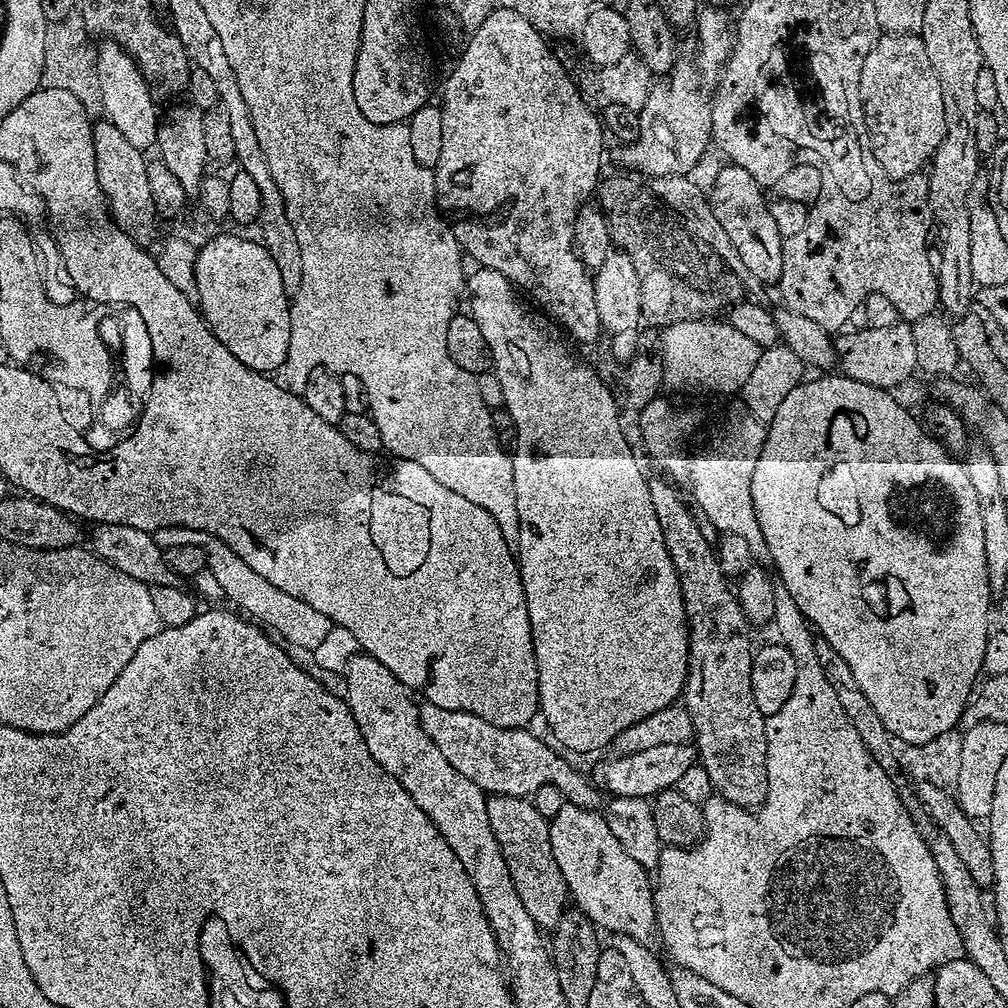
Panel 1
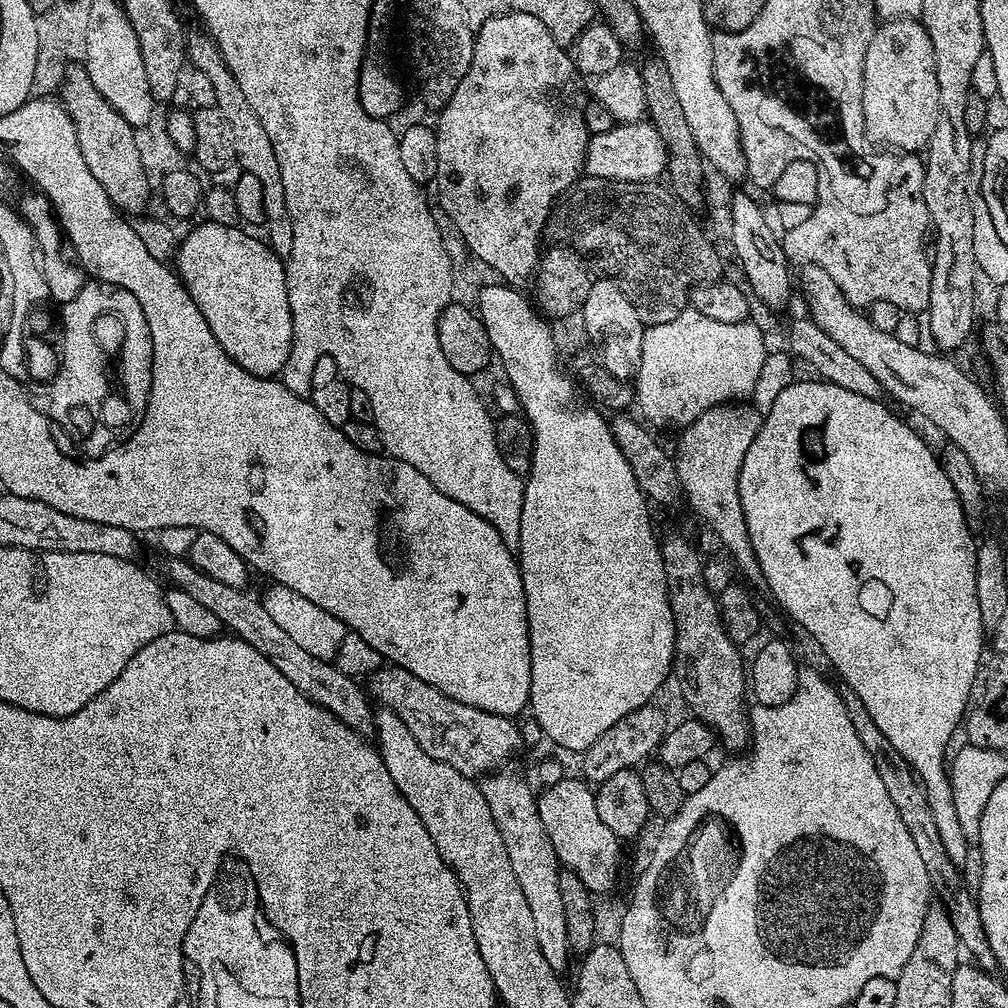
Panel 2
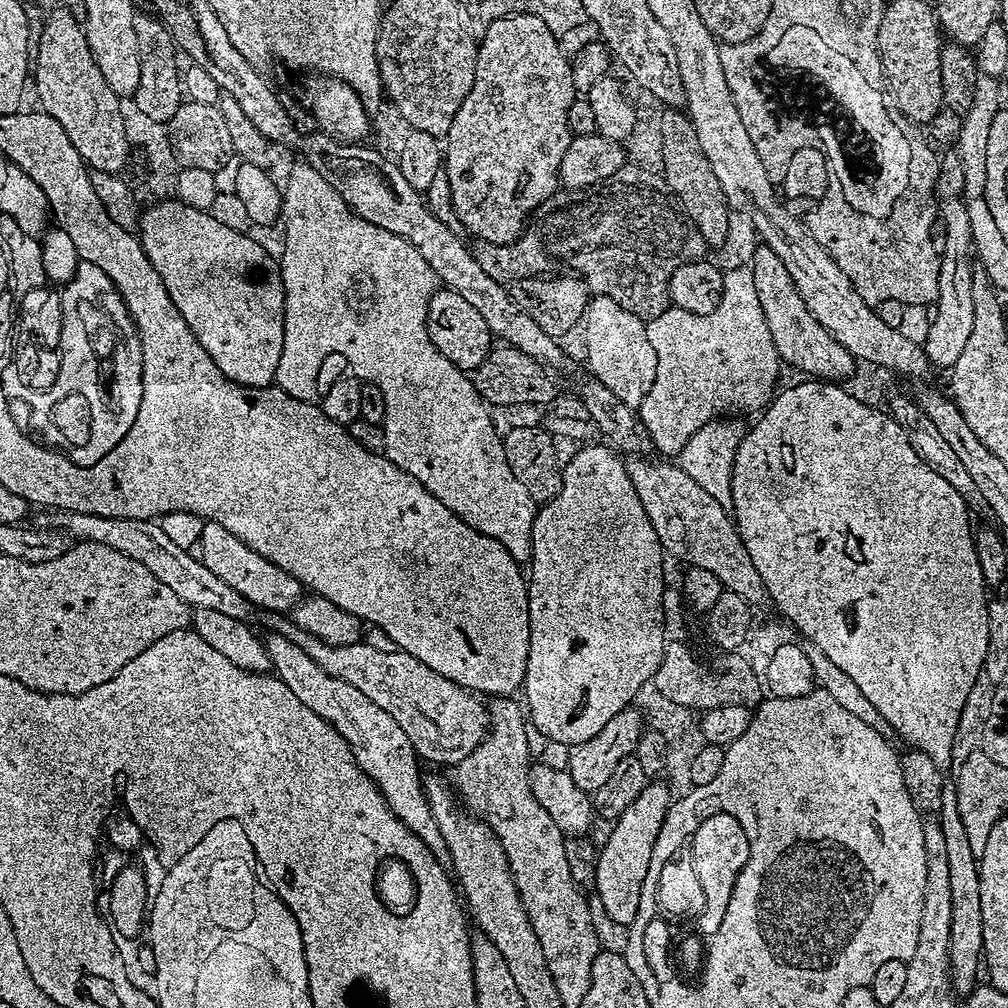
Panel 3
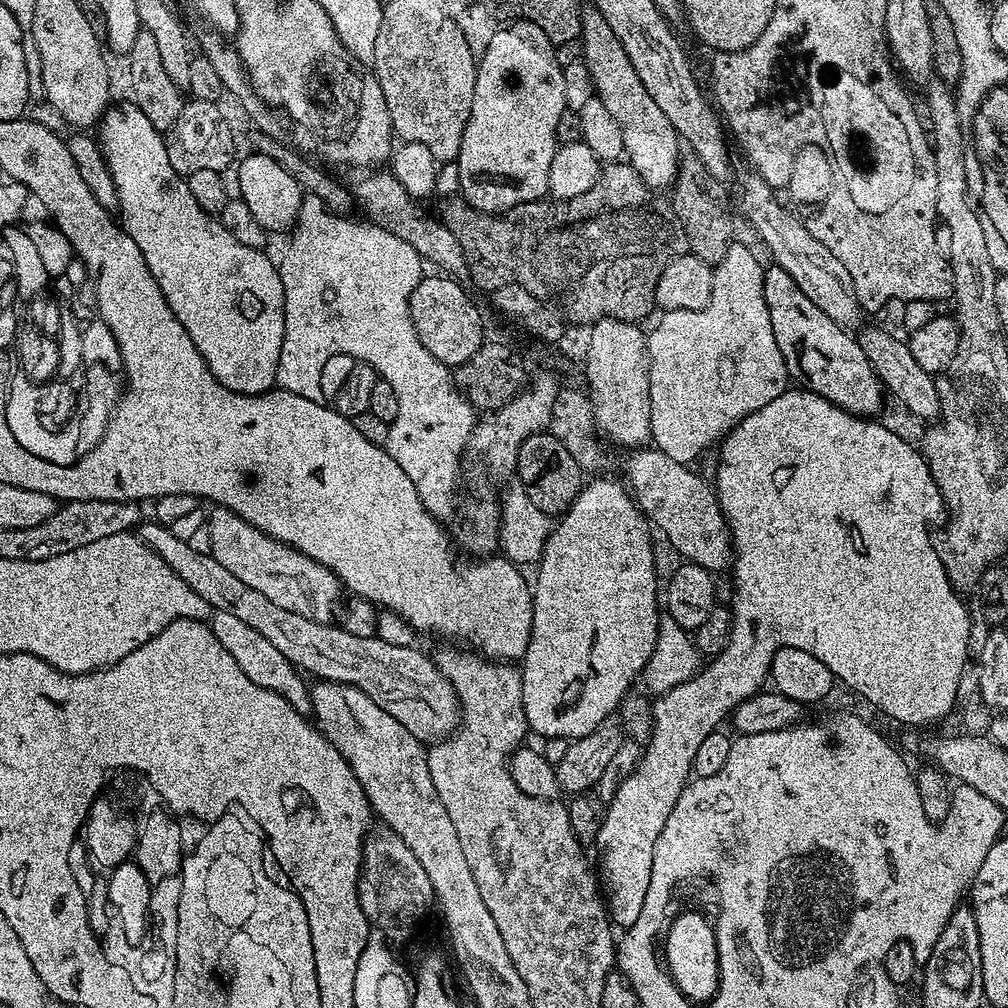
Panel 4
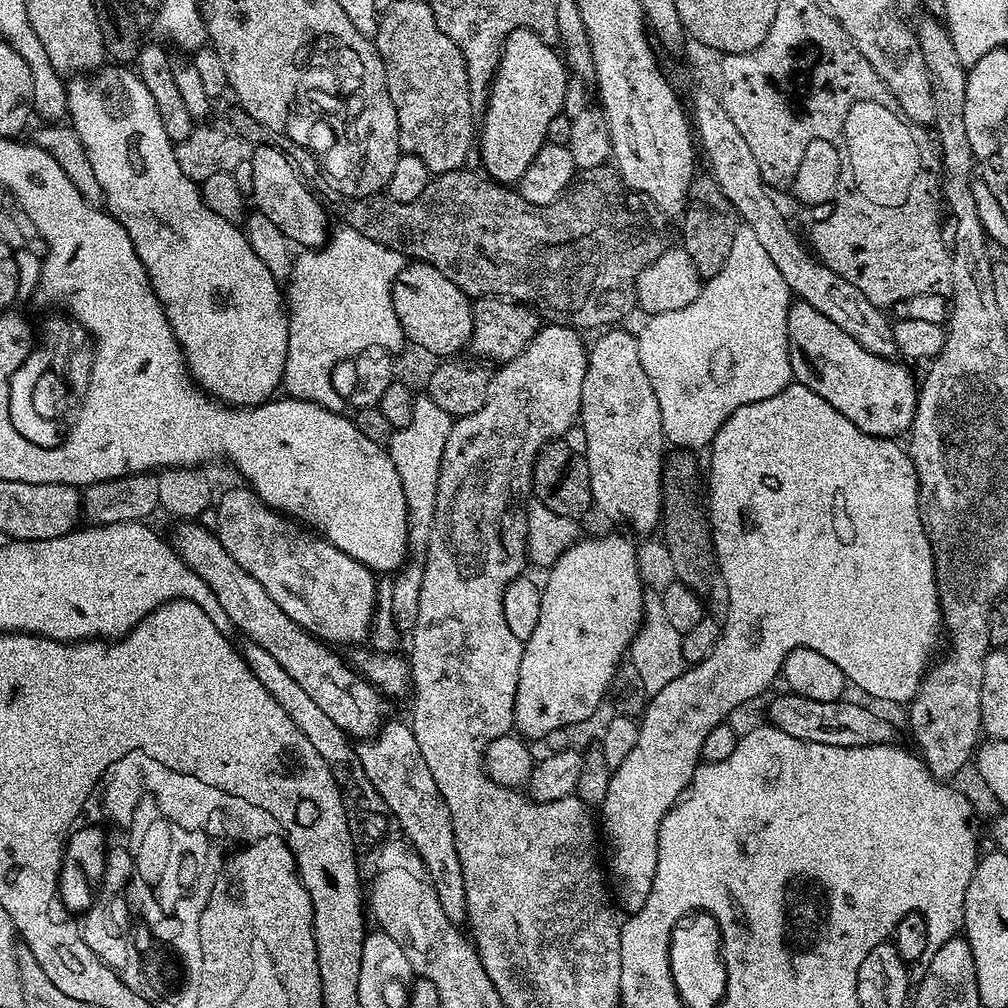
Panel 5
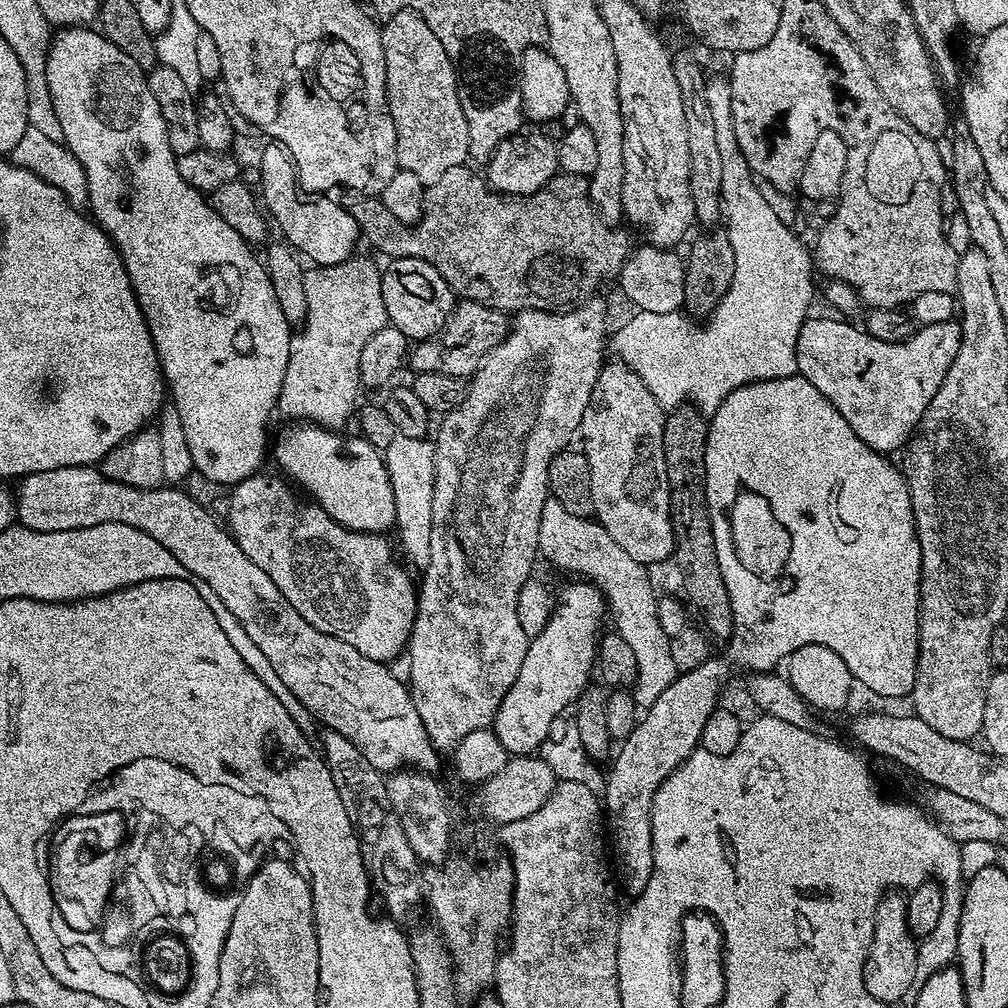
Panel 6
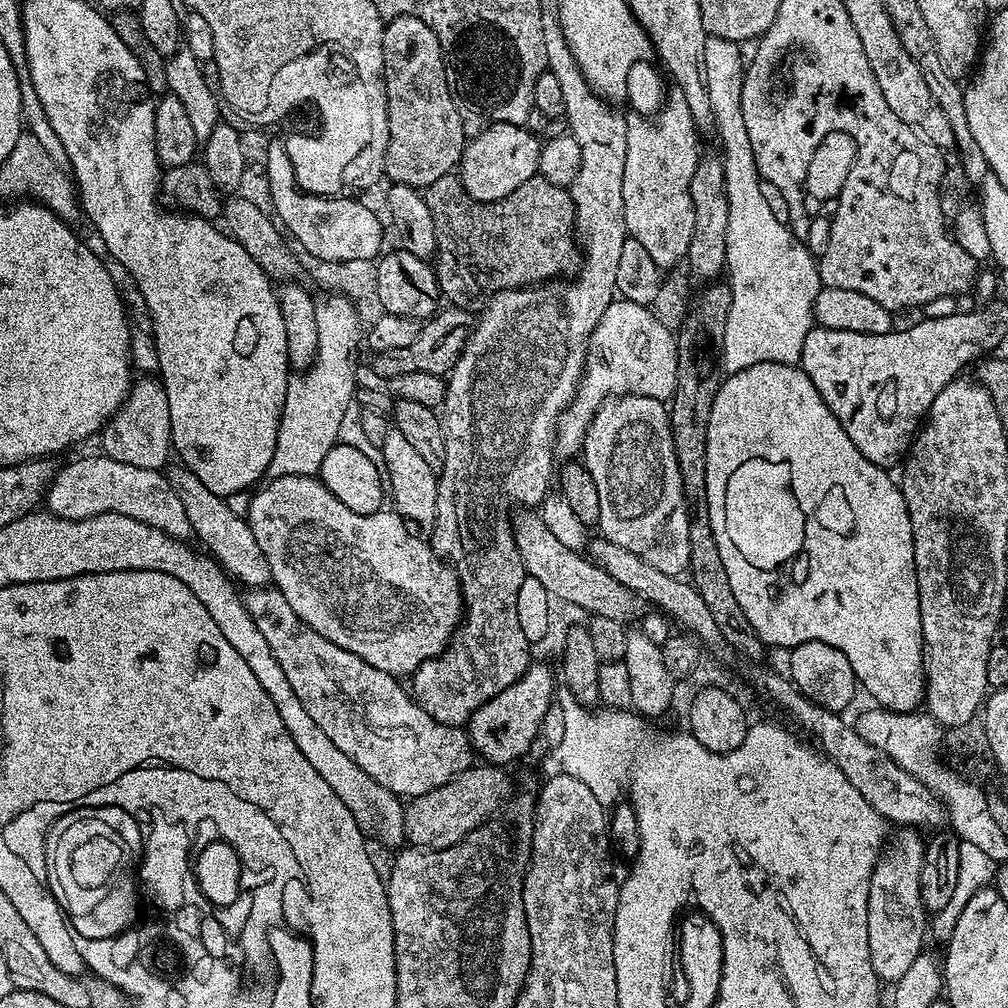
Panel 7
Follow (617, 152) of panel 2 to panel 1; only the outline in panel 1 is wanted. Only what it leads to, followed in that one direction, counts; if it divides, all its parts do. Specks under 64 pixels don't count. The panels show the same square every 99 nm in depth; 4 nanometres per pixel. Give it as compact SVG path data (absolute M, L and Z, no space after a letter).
M709 6L708 9L701 11L699 15L695 17L694 20L694 29L696 28L696 53L693 54L692 60L684 60L684 58L677 59L671 73L670 78L665 79L663 82L656 82L652 85L652 92L648 95L648 101L646 106L642 106L642 110L638 114L638 120L640 120L640 126L638 122L638 135L631 142L625 143L620 152L620 160L625 164L628 169L633 173L641 172L642 175L648 176L647 178L655 178L658 176L688 176L691 173L691 168L699 162L700 159L704 156L704 151L707 150L708 144L713 143L712 138L712 98L716 91L716 84L720 81L720 72L724 69L725 62L728 61L728 56L732 52L732 44L734 42L734 24L730 19L728 21L729 13L727 11L721 10L715 6Z

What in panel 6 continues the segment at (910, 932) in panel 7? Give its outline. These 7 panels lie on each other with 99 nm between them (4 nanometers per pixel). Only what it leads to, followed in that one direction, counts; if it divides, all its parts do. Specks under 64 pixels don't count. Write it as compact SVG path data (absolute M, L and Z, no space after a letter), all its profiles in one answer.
M885 894L874 914L874 934L864 963L864 985L869 994L885 1006L903 1001L907 992L913 991L918 940L910 934L910 926L906 926L907 905L908 901L903 895Z

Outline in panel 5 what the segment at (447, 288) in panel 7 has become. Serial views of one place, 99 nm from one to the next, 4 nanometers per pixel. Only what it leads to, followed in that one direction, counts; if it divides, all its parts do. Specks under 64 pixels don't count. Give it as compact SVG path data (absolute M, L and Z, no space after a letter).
M603 164L597 168L583 169L566 191L557 200L550 202L546 206L534 206L534 202L526 202L526 198L522 198L519 191L513 190L508 186L499 185L489 180L487 175L481 174L479 171L477 171L478 173L468 171L457 170L433 175L422 194L419 194L418 198L414 198L412 201L394 201L387 194L354 196L341 199L339 201L340 205L336 208L337 214L340 215L339 223L345 228L358 230L358 234L362 234L374 242L385 244L387 248L393 248L406 258L411 258L416 262L432 264L438 270L442 270L442 274L446 274L446 278L450 278L450 282L454 282L454 286L461 288L469 298L503 296L507 299L515 300L518 304L527 304L533 312L539 314L545 321L554 324L564 324L568 328L577 330L585 330L584 328L604 330L609 326L619 325L623 316L628 316L631 312L634 312L636 308L636 279L638 274L642 274L644 267L650 262L654 262L654 258L658 258L664 252L666 241L660 236L655 236L650 229L643 228L636 221L635 214L624 205L624 200L620 197L622 181L615 167Z

